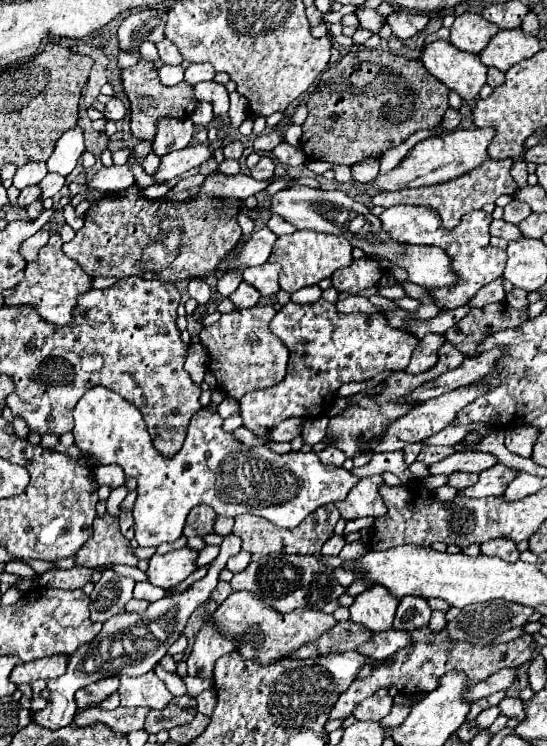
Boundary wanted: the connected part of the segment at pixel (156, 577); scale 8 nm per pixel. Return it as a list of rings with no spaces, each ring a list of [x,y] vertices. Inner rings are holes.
[[[183,547],[183,549],[173,549],[165,555],[153,555],[149,559],[149,581],[161,589],[169,589],[177,583],[181,583],[183,579],[187,579],[193,571],[199,569],[199,565],[195,563],[199,551],[191,549],[191,547]]]

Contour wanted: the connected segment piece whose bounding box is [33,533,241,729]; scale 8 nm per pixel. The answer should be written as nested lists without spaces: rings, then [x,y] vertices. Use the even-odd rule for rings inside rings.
[[[235,533],[227,535],[225,541],[221,543],[221,553],[209,563],[207,575],[203,579],[195,581],[185,593],[167,595],[167,597],[151,603],[151,607],[145,613],[121,613],[121,615],[115,615],[111,621],[105,621],[97,639],[93,639],[91,643],[79,647],[73,655],[69,655],[67,673],[59,679],[47,681],[47,689],[51,691],[51,695],[47,699],[49,705],[43,711],[37,711],[33,721],[43,725],[43,727],[49,727],[49,729],[65,727],[73,719],[71,703],[75,699],[77,689],[81,689],[85,685],[91,685],[99,679],[105,679],[109,675],[137,677],[137,675],[143,675],[143,673],[151,671],[155,667],[155,663],[159,663],[159,659],[167,653],[167,647],[183,633],[183,627],[185,627],[189,615],[203,601],[209,599],[211,591],[217,587],[219,573],[225,569],[229,557],[237,555],[239,551],[241,551],[241,543],[239,543],[237,535]],[[139,649],[143,649],[143,651],[139,651]]]

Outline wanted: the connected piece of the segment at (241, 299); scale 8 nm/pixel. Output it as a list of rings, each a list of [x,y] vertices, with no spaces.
[[[245,281],[237,287],[235,293],[229,295],[229,299],[235,303],[237,309],[249,309],[253,305],[257,305],[257,301],[261,299],[259,291],[255,291],[255,287],[249,287]]]

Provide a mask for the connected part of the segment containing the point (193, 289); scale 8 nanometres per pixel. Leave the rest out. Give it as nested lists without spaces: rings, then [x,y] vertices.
[[[191,279],[187,291],[199,305],[205,305],[211,299],[211,289],[203,279]]]

